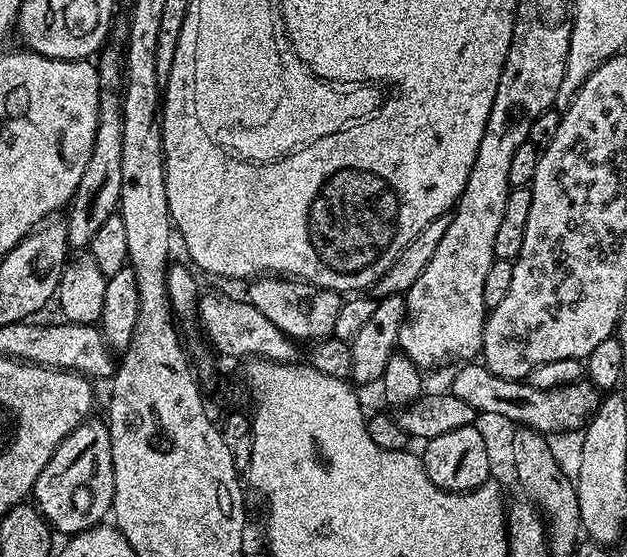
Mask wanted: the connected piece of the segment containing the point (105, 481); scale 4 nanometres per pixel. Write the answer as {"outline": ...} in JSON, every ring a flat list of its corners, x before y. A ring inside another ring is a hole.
{"outline":[[106,421,82,422,57,446,57,452,37,476,33,502,56,535,80,534,100,525,112,513,113,452]]}

